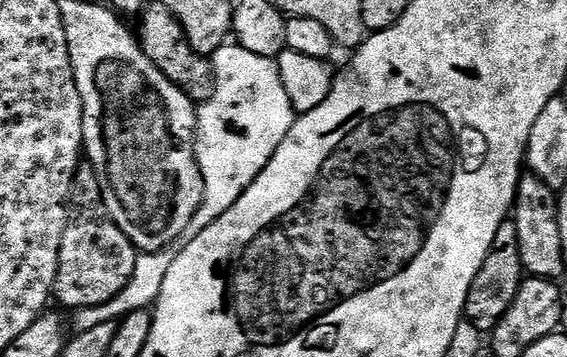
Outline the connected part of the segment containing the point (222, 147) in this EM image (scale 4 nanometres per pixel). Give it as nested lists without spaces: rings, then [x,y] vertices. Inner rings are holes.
[[[226,43],[210,58],[212,62],[212,94],[208,101],[199,106],[196,115],[196,162],[202,171],[204,198],[194,211],[194,219],[186,226],[186,231],[172,245],[157,253],[141,252],[136,259],[134,275],[130,275],[130,283],[114,299],[106,299],[106,303],[98,303],[98,307],[86,307],[75,310],[70,317],[70,329],[73,334],[91,331],[102,323],[119,322],[134,311],[152,309],[158,295],[162,291],[162,283],[166,280],[166,271],[170,271],[170,263],[178,259],[180,252],[210,223],[214,223],[262,175],[266,163],[282,147],[282,139],[290,131],[298,116],[296,108],[290,103],[290,95],[286,95],[286,87],[282,84],[282,75],[278,71],[278,63],[271,57],[254,55],[254,51],[246,51],[235,43]]]

